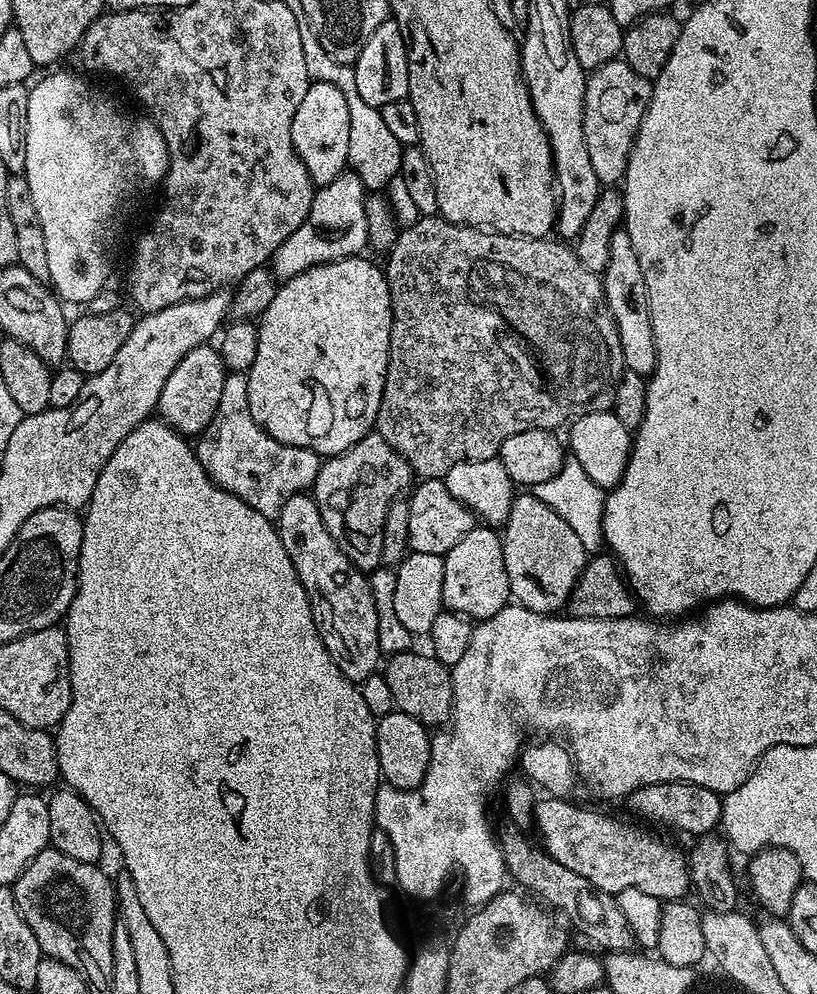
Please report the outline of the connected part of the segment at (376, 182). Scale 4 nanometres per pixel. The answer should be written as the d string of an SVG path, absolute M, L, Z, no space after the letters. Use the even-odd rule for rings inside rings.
M304 32L302 36L302 54L305 57L306 70L309 79L314 82L330 82L337 85L346 98L350 113L350 141L348 151L348 165L351 171L363 182L365 189L378 192L387 187L393 177L399 175L401 166L401 154L404 146L394 138L386 127L379 109L370 106L359 97L358 86L355 85L354 66L340 64L326 53L321 43L311 32Z

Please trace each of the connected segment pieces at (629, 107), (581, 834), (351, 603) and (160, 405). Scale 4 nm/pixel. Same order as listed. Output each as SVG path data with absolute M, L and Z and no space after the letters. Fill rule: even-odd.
M623 58L606 62L587 77L582 130L586 138L586 151L590 153L590 166L594 166L594 174L598 174L601 185L616 186L623 181L638 126L642 126L642 118L650 106L652 85L649 77L638 74Z
M546 796L533 808L533 821L549 856L562 866L586 878L598 890L617 893L622 890L642 890L662 902L684 900L690 892L688 861L685 853L672 844L659 840L644 828L623 824L600 812L572 804L573 801Z
M301 494L290 498L274 523L277 534L282 538L282 546L286 546L286 554L290 554L290 562L294 562L294 570L306 590L316 629L330 658L334 658L338 670L342 670L350 681L359 682L373 675L381 667L382 653L378 646L378 610L374 606L369 577L353 566L342 550L338 550L338 542L330 538L330 530L326 530L326 522L322 522L322 514L318 514L316 499L312 495Z
M206 343L190 350L190 354L186 354L182 362L174 366L170 378L166 378L166 386L162 386L162 394L156 403L159 419L185 438L199 437L200 433L206 430L206 426L210 426L218 410L225 375L226 369L219 347Z

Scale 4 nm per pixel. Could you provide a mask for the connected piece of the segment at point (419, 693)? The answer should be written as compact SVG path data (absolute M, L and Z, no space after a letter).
M416 651L394 652L387 657L382 668L386 686L390 686L390 694L394 694L396 708L410 714L410 718L414 718L419 724L447 725L452 719L452 674L449 665L438 662L431 654L423 656Z

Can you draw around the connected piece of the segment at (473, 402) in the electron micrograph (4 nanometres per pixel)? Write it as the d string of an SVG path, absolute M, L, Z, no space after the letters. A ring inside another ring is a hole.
M421 216L407 225L393 240L384 264L391 294L391 334L388 347L387 374L382 390L382 402L376 415L375 431L379 432L397 454L410 465L417 477L439 480L458 462L467 460L495 460L502 442L510 434L526 429L553 431L571 419L587 413L584 409L584 316L600 326L610 344L618 342L618 326L614 326L604 297L604 281L597 273L586 270L576 257L575 247L568 248L559 239L534 236L502 236L499 232L475 226L452 224L443 216Z

